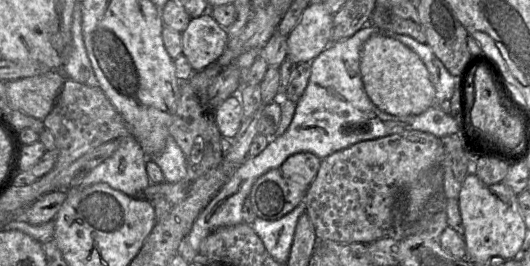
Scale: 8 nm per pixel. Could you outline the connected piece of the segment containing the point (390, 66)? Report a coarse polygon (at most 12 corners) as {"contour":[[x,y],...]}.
{"contour":[[394,38],[360,52],[368,97],[388,114],[435,103],[425,64]]}

